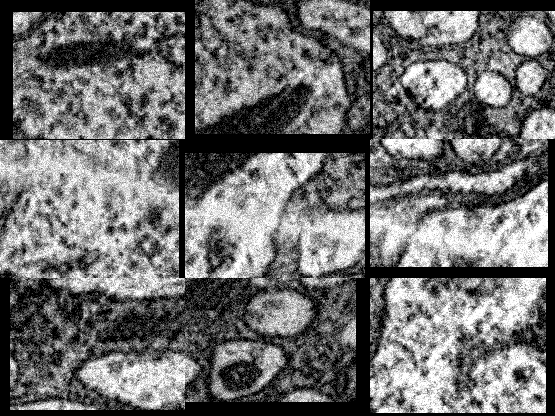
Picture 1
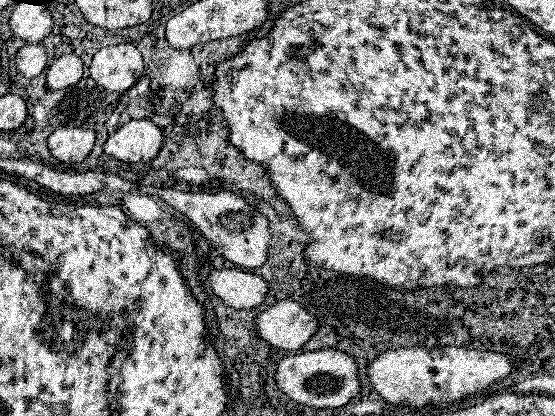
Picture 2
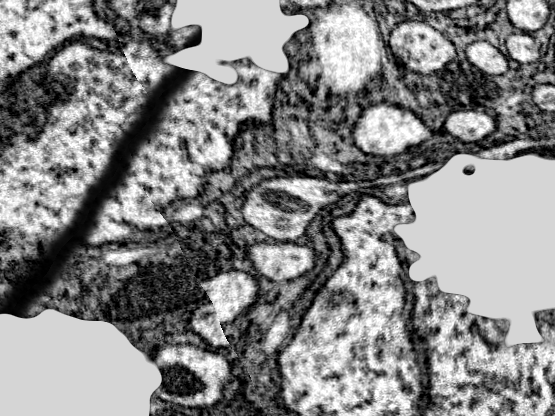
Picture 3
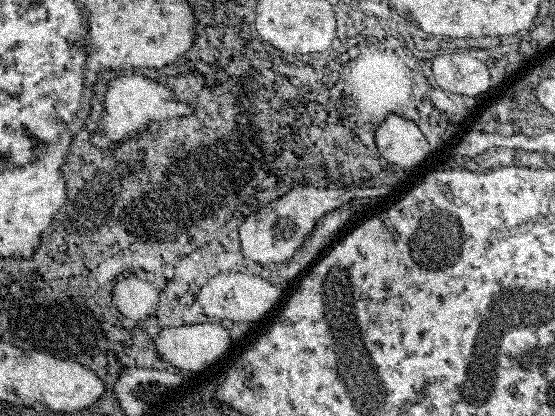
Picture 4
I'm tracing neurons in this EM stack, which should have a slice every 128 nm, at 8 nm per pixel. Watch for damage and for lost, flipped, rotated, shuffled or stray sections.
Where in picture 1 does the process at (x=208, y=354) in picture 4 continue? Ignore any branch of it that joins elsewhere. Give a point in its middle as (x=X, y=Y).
(x=286, y=313)

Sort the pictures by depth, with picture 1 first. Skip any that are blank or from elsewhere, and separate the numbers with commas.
1, 2, 3, 4

